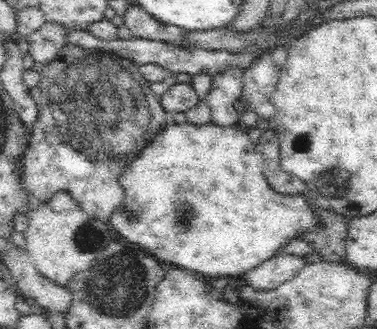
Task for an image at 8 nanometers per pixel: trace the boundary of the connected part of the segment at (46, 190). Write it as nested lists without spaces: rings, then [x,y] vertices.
[[[65,44],[57,58],[44,65],[39,74],[39,84],[31,89],[39,118],[27,140],[23,188],[28,196],[35,196],[41,203],[47,203],[56,192],[65,191],[89,217],[108,223],[124,197],[124,190],[117,184],[120,170],[167,122],[169,114],[151,91],[151,84],[139,73],[138,66],[111,52],[83,50]]]

